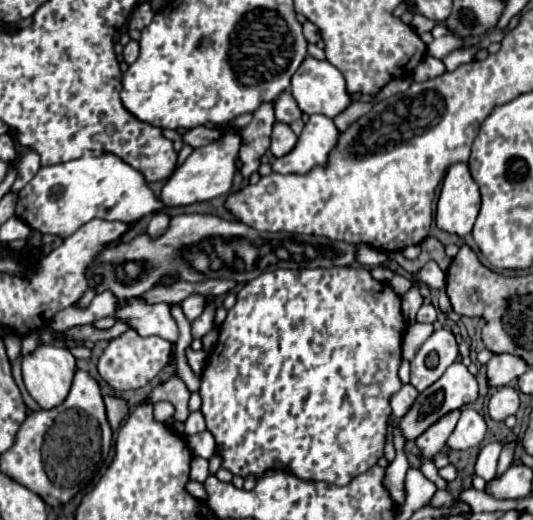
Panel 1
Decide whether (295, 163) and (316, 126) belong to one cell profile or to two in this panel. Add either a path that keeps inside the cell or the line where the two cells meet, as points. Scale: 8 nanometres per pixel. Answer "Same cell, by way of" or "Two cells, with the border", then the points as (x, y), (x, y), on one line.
Same cell, by way of (314, 146)

